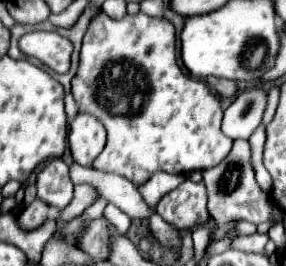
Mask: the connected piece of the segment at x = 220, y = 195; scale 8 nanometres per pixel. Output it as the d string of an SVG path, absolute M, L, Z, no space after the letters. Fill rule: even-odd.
M236 140L230 154L218 166L204 170L202 176L208 188L208 212L218 226L228 220L248 220L252 224L262 224L270 218L270 200L256 184L252 148L248 140Z

